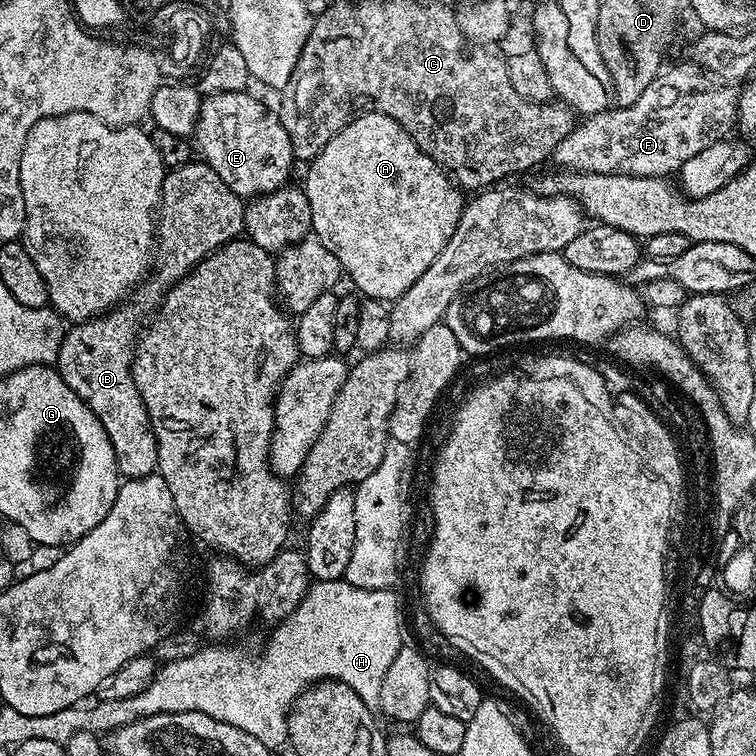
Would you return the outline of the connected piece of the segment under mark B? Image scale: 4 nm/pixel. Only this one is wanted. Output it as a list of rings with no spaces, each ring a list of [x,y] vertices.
[[[121,303],[94,320],[73,323],[64,333],[54,367],[106,430],[121,477],[142,478],[157,471],[158,446],[132,377],[132,354],[142,331],[142,320],[140,324],[135,306],[128,303]]]

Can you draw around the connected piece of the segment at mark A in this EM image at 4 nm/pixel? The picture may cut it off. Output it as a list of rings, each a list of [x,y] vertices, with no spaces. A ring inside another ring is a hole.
[[[361,112],[349,124],[342,126],[342,130],[338,130],[338,134],[334,134],[334,138],[330,138],[330,142],[326,142],[326,146],[322,146],[322,150],[311,160],[307,168],[308,173],[304,176],[302,187],[306,194],[306,202],[310,202],[311,235],[318,242],[322,242],[322,246],[326,246],[326,250],[330,250],[330,254],[334,254],[334,258],[338,258],[341,273],[347,279],[348,276],[352,279],[353,286],[357,288],[355,291],[361,297],[369,300],[395,302],[399,296],[406,294],[406,290],[410,290],[410,286],[414,286],[414,282],[418,282],[418,278],[422,278],[422,274],[432,265],[434,258],[438,258],[438,254],[442,254],[442,250],[446,250],[446,242],[450,242],[464,213],[466,196],[454,183],[453,177],[425,152],[421,152],[418,142],[414,142],[414,138],[410,138],[410,134],[406,134],[406,130],[402,130],[402,126],[398,122],[394,122],[394,118],[381,112]]]

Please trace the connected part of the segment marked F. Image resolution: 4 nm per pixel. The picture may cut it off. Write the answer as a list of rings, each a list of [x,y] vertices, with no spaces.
[[[686,65],[665,67],[643,91],[638,102],[625,108],[612,106],[579,121],[556,147],[552,155],[553,161],[556,160],[559,167],[569,171],[671,177],[671,172],[679,173],[684,164],[694,158],[694,154],[706,150],[706,146],[714,146],[714,142],[725,139],[731,133],[728,131],[732,127],[737,127],[737,93],[728,89],[731,87],[720,87],[724,88],[704,88],[701,92],[692,92],[692,72]]]

